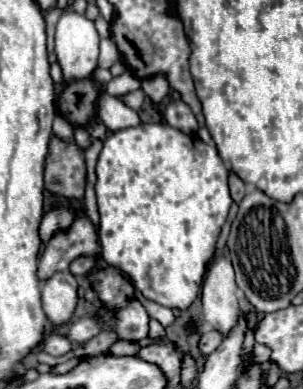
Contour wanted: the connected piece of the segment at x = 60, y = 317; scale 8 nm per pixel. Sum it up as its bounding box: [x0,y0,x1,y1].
[42,271,78,325]

